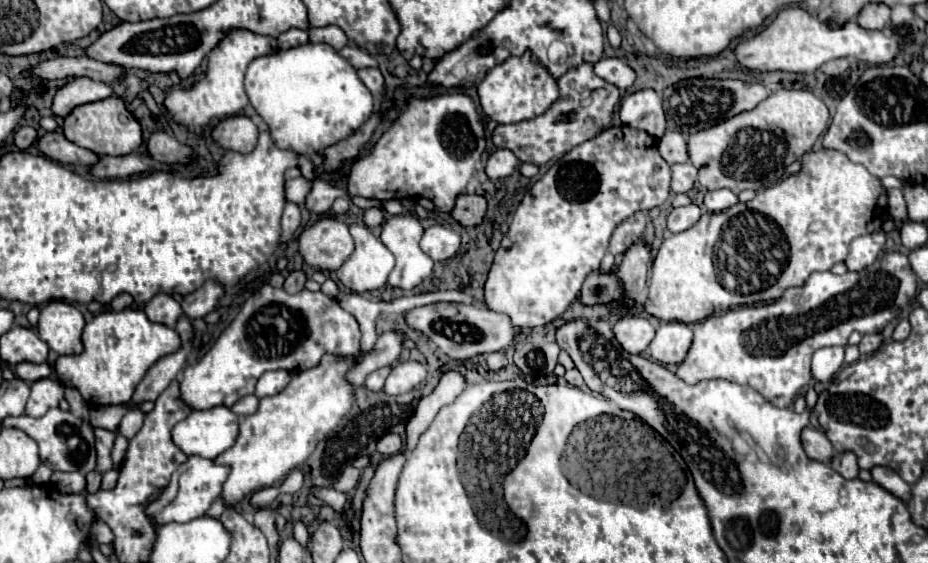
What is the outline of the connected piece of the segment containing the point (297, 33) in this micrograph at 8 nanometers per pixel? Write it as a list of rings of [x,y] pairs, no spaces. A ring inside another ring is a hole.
[[[291,28],[287,32],[283,32],[279,38],[279,48],[295,48],[299,44],[307,44],[309,42],[309,36],[305,30],[299,30],[299,28]]]

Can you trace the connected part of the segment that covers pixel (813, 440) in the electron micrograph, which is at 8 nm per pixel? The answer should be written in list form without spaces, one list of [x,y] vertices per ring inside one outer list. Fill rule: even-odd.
[[[803,428],[801,430],[801,444],[803,444],[803,450],[809,458],[813,460],[819,460],[819,462],[829,462],[831,456],[833,456],[833,448],[831,448],[831,442],[827,440],[827,436],[823,436],[821,430],[817,428]]]

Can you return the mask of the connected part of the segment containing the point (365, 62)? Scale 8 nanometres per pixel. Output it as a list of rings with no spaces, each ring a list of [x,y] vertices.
[[[347,44],[347,46],[341,50],[341,56],[347,58],[357,70],[359,70],[359,68],[377,66],[377,60],[375,60],[367,50],[361,50],[361,48],[355,46],[355,44]]]

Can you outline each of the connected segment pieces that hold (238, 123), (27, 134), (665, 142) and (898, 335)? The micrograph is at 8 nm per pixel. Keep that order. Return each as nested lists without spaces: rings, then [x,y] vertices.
[[[231,116],[221,120],[213,130],[211,138],[223,150],[235,152],[251,152],[257,144],[257,128],[247,116]]]
[[[20,127],[17,129],[14,135],[14,143],[20,150],[34,145],[38,139],[38,134],[33,127]]]
[[[665,132],[665,136],[659,140],[659,152],[669,164],[689,162],[687,140],[679,132]]]
[[[901,318],[901,320],[897,322],[897,326],[895,326],[891,338],[899,342],[899,340],[905,340],[905,338],[909,336],[909,332],[911,332],[911,324],[909,324],[909,320],[907,320],[907,318]]]

